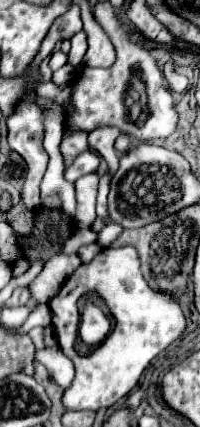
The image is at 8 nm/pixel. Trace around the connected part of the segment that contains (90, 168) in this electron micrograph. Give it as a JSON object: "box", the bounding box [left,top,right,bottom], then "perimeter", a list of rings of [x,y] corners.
{"box":[65,148,101,182],"perimeter":[[[87,148],[83,154],[79,154],[75,158],[75,162],[69,166],[69,170],[65,172],[65,178],[69,182],[75,182],[77,178],[89,174],[89,172],[95,172],[99,168],[99,162],[101,162],[101,156],[93,150],[93,148]]]}

